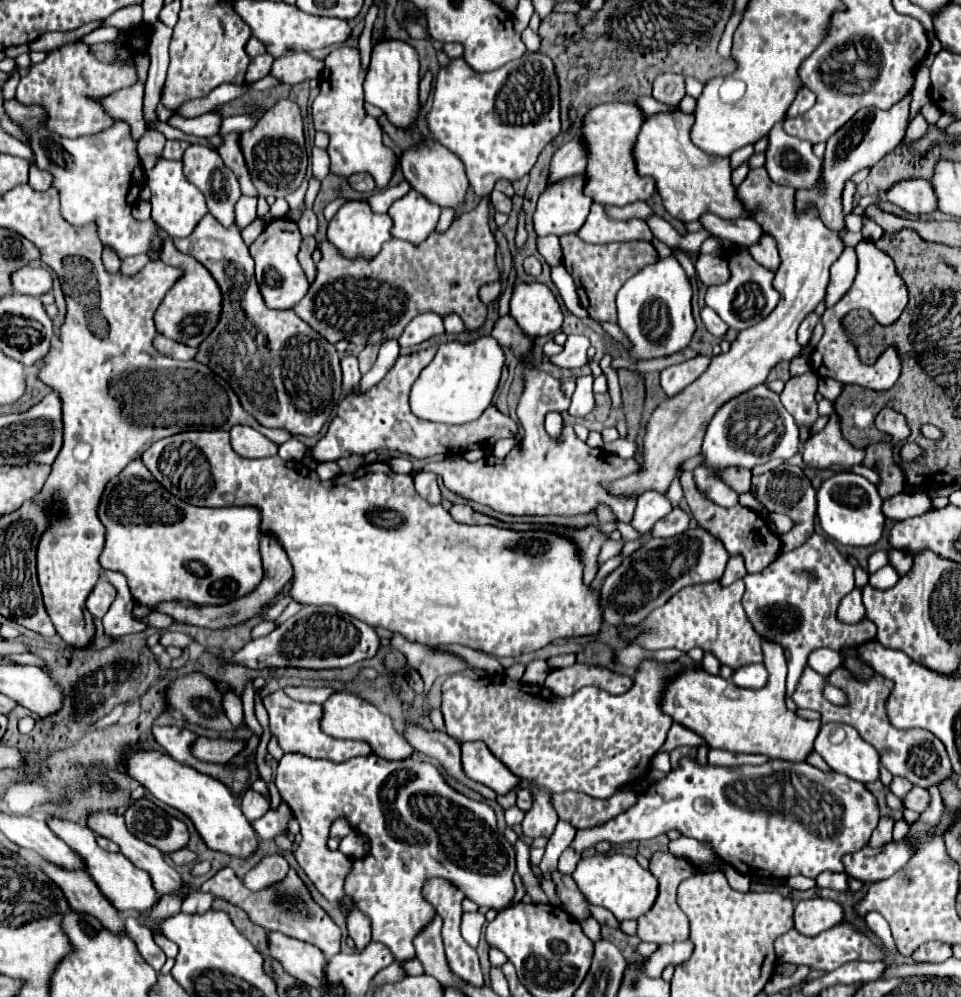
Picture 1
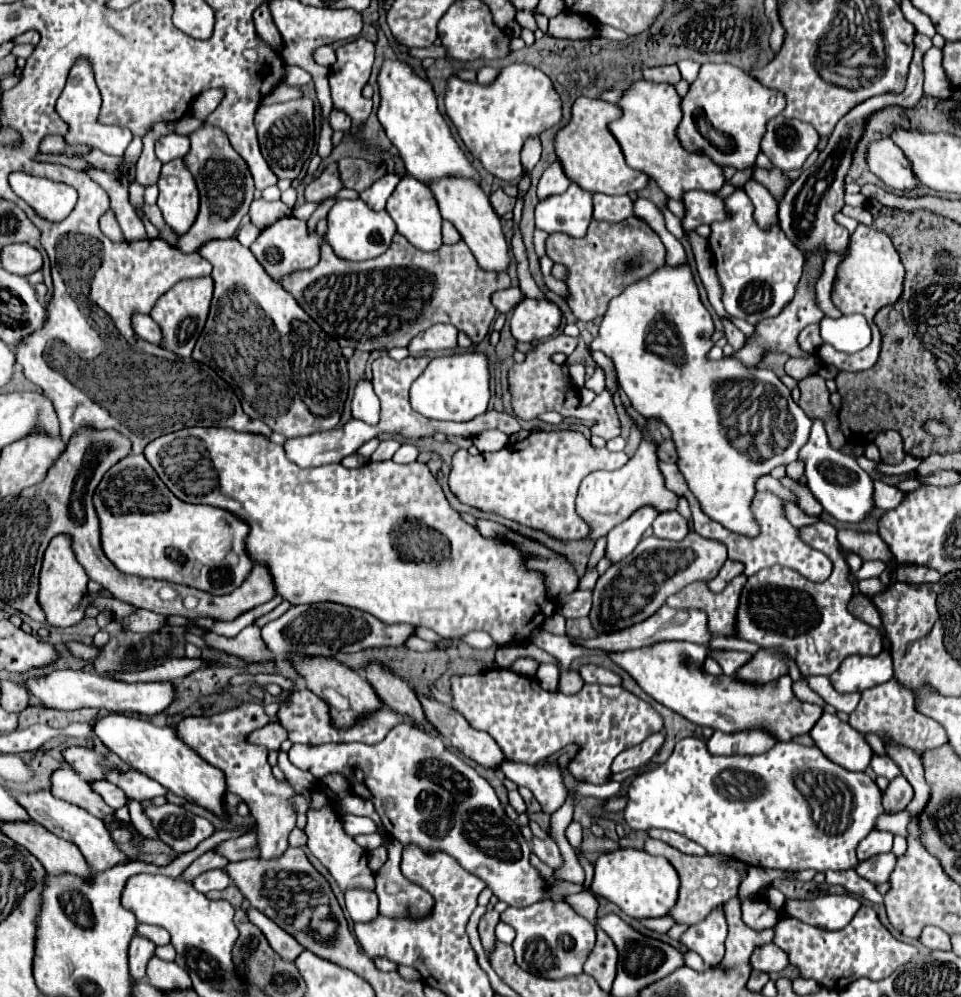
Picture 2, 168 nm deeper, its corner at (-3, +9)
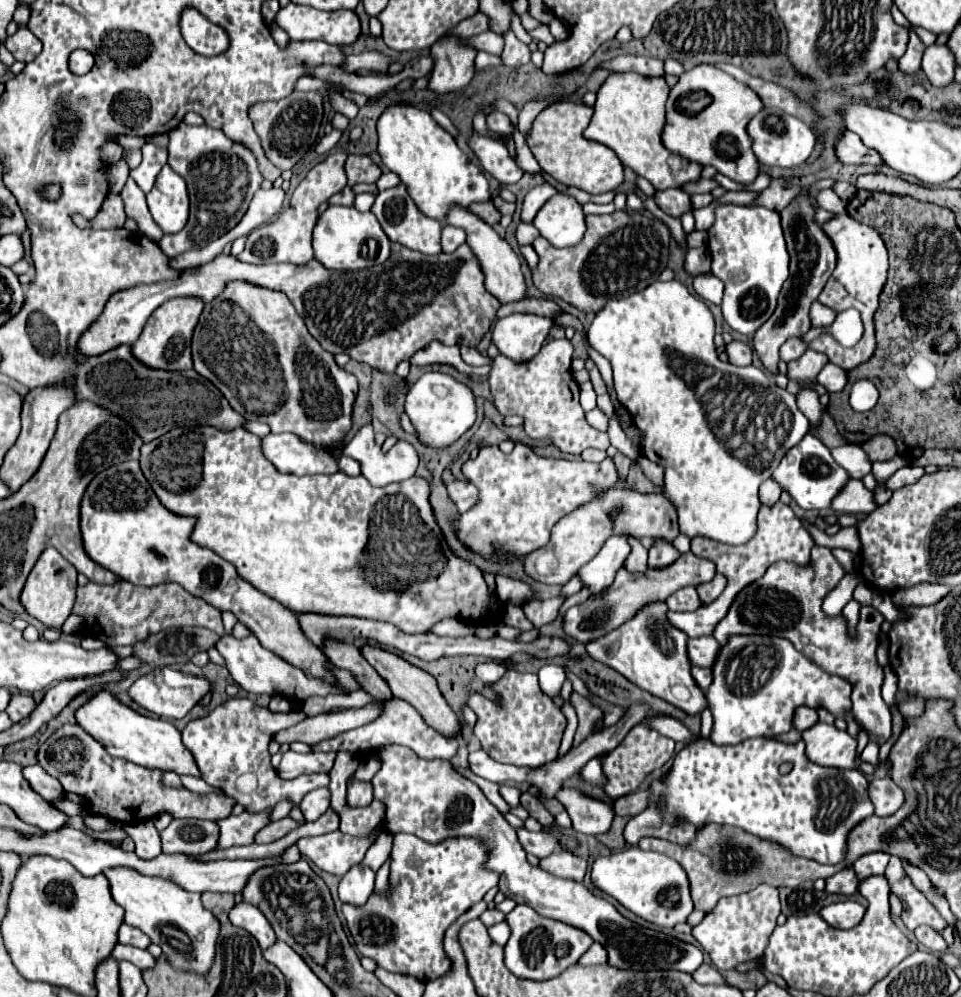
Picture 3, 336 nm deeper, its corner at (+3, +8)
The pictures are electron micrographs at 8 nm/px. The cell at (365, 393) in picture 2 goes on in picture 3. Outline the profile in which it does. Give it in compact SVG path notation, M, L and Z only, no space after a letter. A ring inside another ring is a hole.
M368 423L347 443L343 455L353 457L361 463L361 473L375 485L383 487L399 483L415 475L417 453L411 443L399 440L387 453L375 442L372 423Z

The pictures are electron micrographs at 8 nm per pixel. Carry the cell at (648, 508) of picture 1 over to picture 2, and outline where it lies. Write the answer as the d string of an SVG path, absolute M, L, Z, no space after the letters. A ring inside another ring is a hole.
M643 506L641 510L635 510L625 522L615 526L607 534L607 550L605 550L605 554L613 562L629 556L629 552L633 552L635 546L639 544L643 532L655 520L655 516L657 516L657 510L653 506Z

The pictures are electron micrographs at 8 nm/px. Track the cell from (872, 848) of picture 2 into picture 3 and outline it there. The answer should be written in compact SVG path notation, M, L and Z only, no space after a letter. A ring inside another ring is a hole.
M871 853L871 855L863 855L855 861L853 869L857 873L859 881L865 881L871 875L883 875L885 867L889 863L889 855L887 853Z

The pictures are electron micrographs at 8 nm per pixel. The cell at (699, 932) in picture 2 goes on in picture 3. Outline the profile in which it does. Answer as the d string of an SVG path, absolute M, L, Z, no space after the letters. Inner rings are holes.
M759 885L749 893L719 899L715 909L707 913L697 927L693 927L693 937L711 955L713 965L719 971L733 969L739 963L753 961L763 955L779 913L779 891L771 885Z

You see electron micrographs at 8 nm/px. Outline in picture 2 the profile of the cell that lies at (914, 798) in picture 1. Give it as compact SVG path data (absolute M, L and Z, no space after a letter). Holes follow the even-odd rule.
M897 776L895 780L891 780L889 788L883 792L883 808L885 808L885 812L905 810L905 806L911 800L913 800L913 788L903 776Z

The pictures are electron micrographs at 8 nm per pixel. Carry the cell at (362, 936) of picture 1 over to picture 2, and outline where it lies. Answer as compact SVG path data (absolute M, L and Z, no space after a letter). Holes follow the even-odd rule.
M349 890L345 892L345 904L353 922L371 922L379 916L379 902L375 892Z

